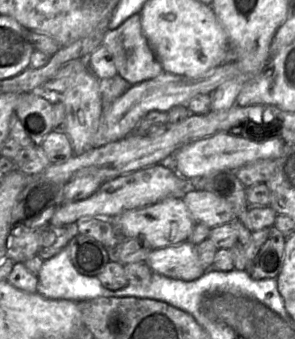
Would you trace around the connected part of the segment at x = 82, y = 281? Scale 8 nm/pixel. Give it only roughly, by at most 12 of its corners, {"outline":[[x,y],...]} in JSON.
{"outline":[[69,244],[44,261],[37,293],[49,299],[91,300],[114,295],[96,276],[79,273]]}

